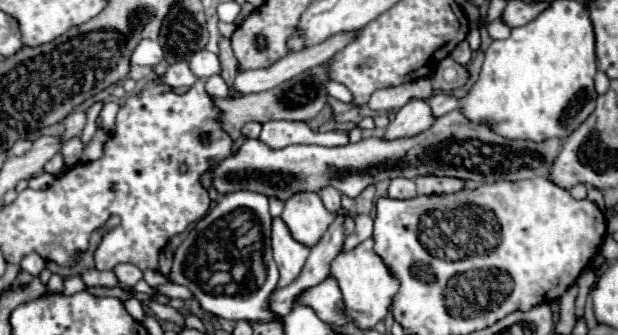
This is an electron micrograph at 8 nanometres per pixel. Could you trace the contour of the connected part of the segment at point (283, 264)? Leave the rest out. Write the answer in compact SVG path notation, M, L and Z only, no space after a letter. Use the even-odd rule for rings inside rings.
M275 218L273 220L273 258L281 274L277 288L289 286L299 276L307 256L309 256L309 248L299 244L291 236L287 224L281 218Z

